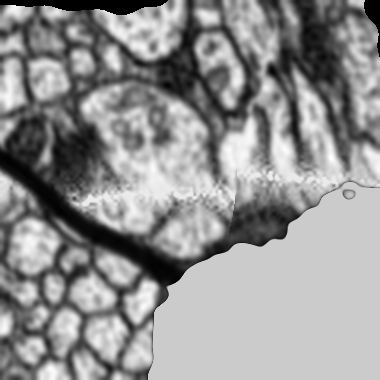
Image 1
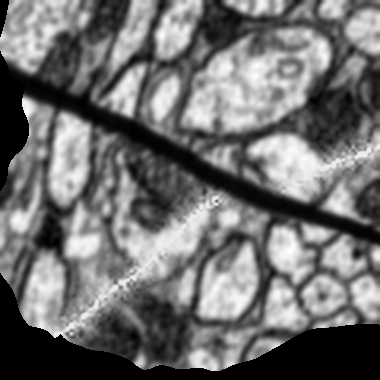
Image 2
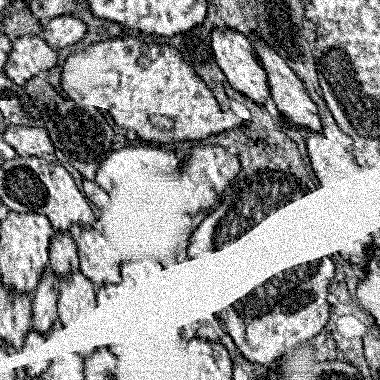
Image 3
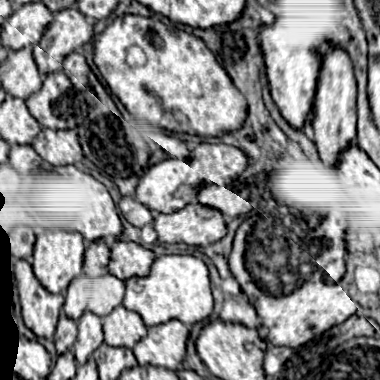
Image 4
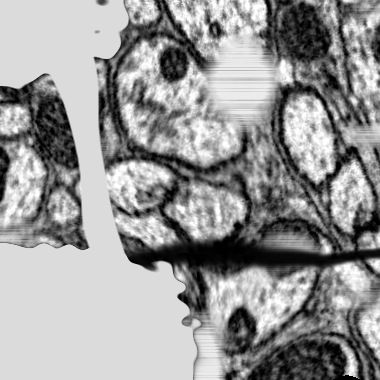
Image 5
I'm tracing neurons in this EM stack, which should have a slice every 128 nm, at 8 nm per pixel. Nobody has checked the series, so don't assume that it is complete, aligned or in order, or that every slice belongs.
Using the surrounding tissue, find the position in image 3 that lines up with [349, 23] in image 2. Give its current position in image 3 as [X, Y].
[51, 50]

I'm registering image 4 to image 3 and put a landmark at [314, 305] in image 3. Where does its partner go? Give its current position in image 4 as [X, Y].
[328, 253]

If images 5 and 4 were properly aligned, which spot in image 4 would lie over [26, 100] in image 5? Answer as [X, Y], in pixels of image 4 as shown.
[69, 116]

